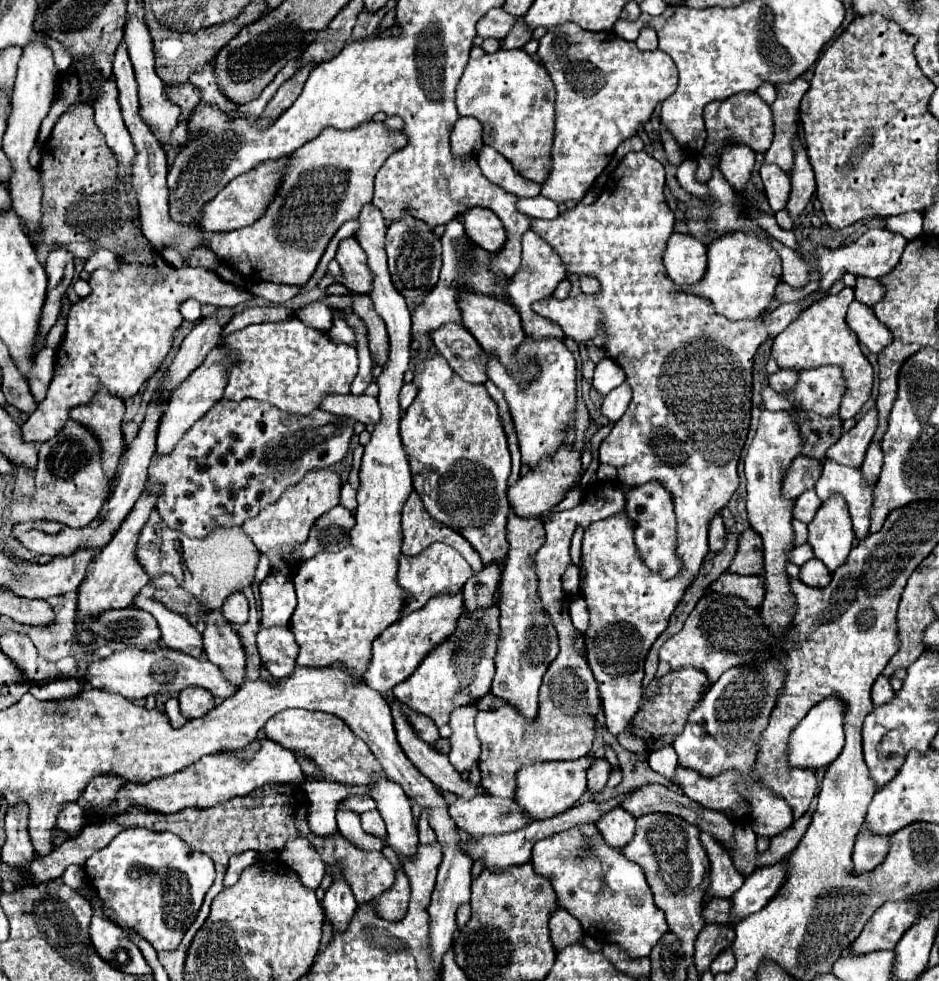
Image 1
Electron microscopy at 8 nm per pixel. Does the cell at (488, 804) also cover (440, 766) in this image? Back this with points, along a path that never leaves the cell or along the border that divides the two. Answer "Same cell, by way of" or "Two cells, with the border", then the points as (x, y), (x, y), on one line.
Two cells, with the border (459, 798), (472, 800), (475, 796), (489, 794)

